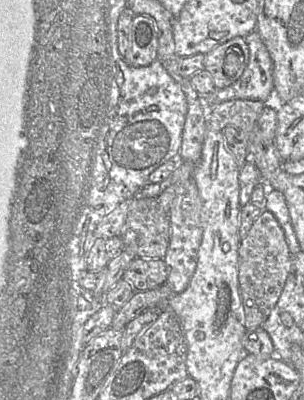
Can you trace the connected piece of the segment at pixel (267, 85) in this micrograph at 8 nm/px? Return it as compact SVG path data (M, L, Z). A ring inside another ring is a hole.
M255 29L244 40L249 58L242 75L231 85L202 95L210 105L237 99L265 102L274 90L273 62L260 34Z

